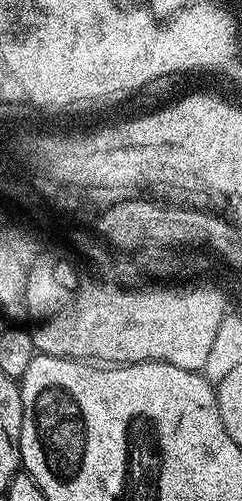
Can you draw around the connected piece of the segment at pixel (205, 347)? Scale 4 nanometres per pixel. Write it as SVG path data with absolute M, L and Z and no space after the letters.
M39 260L26 279L26 303L30 332L37 354L46 357L70 357L89 363L136 365L139 361L165 361L191 373L203 370L214 335L226 314L224 297L213 287L204 294L110 294L76 284L75 274L56 260Z

